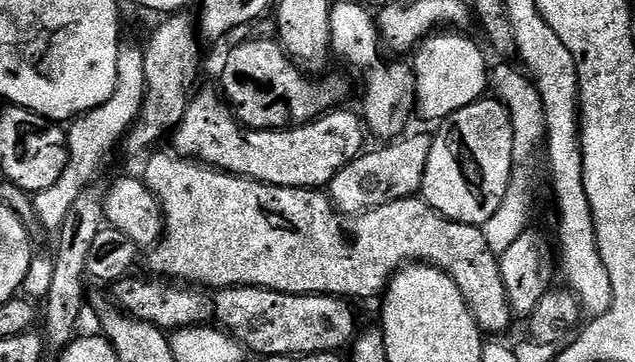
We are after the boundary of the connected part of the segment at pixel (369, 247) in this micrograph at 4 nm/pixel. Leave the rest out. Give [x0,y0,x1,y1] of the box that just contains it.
[140,149,512,337]

